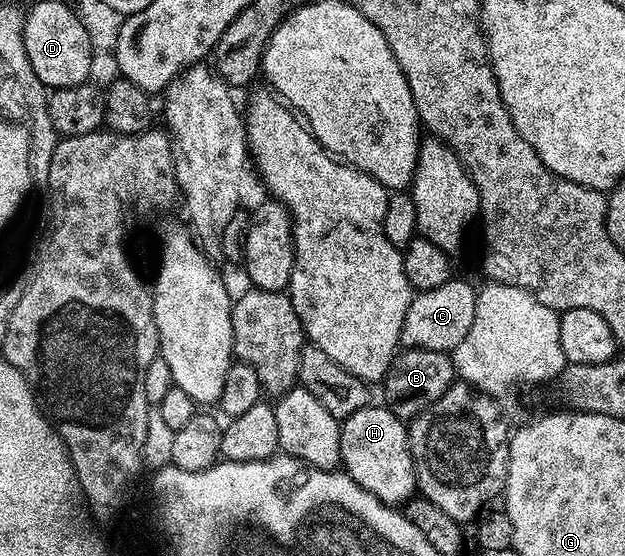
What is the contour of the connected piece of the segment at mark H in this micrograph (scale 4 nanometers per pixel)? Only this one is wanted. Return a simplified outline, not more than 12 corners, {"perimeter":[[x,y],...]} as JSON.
{"perimeter":[[386,405],[342,420],[342,470],[381,503],[416,494],[408,424]]}

